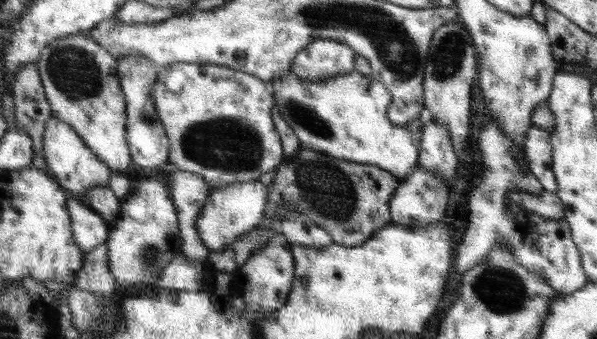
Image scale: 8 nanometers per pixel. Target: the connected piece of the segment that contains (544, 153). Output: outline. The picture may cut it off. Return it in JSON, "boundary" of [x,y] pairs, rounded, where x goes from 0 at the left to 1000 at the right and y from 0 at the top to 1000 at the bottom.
{"boundary":[[[898,372],[883,389],[876,434],[889,507],[908,540],[911,560],[930,566],[933,534],[925,493],[923,392]]]}

